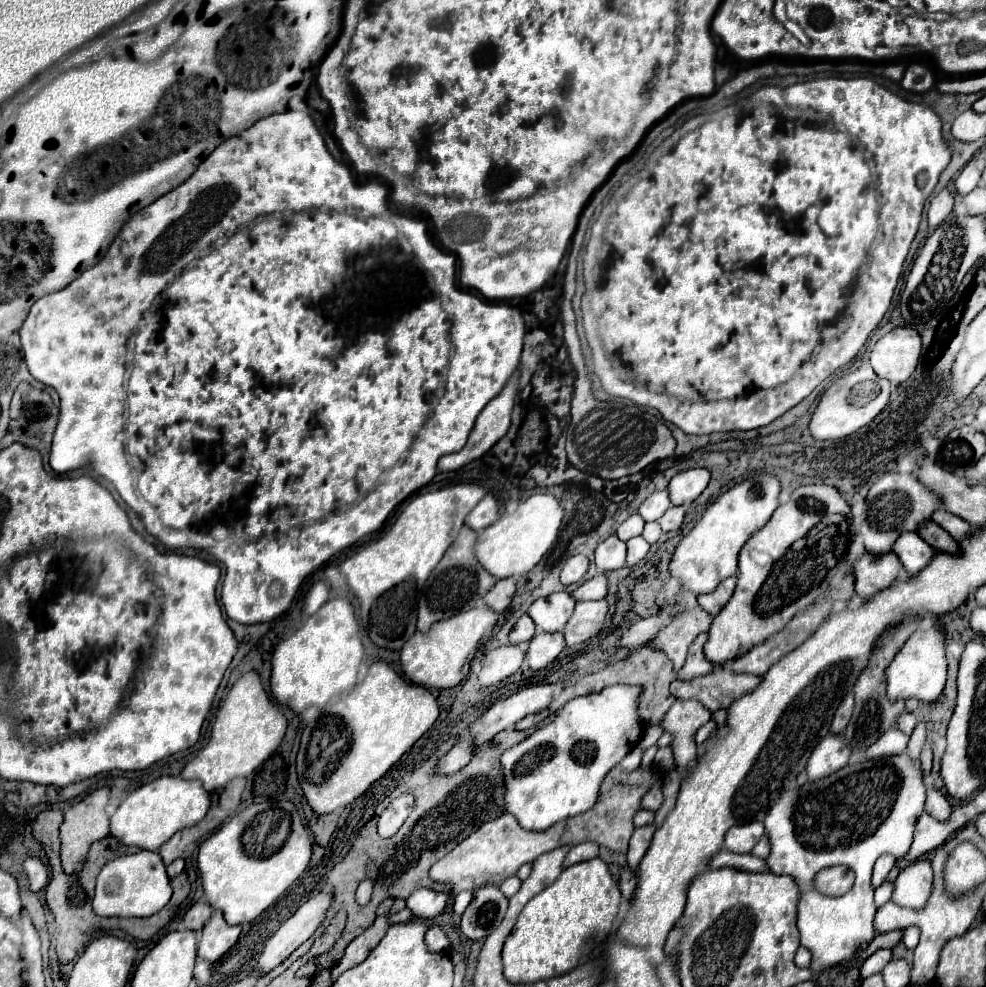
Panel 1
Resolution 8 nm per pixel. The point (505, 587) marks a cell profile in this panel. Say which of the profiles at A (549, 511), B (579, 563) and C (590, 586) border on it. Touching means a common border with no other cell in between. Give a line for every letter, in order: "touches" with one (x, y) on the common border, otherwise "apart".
A: touches (508, 577)
B: apart
C: apart

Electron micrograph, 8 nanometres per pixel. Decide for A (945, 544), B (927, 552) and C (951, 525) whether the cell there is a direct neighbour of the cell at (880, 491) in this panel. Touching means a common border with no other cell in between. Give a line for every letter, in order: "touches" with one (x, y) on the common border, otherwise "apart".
A: touches (921, 524)
B: touches (900, 535)
C: touches (935, 511)

